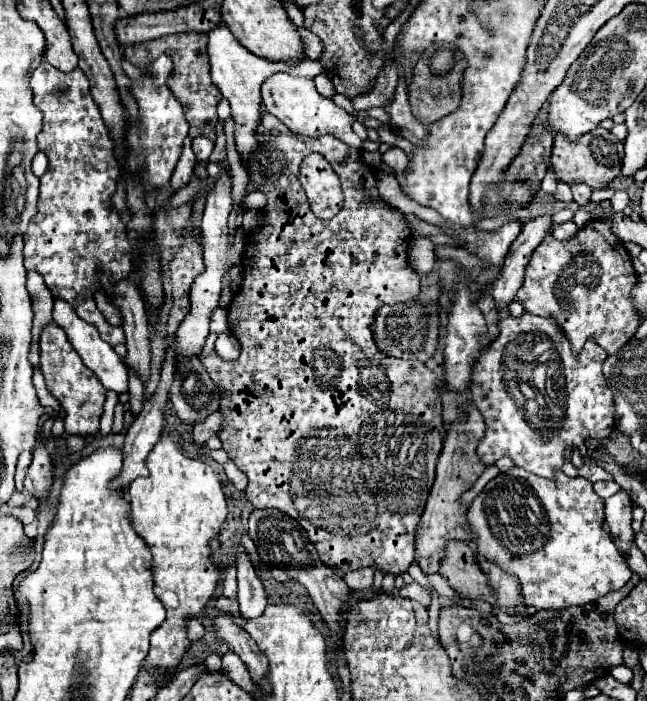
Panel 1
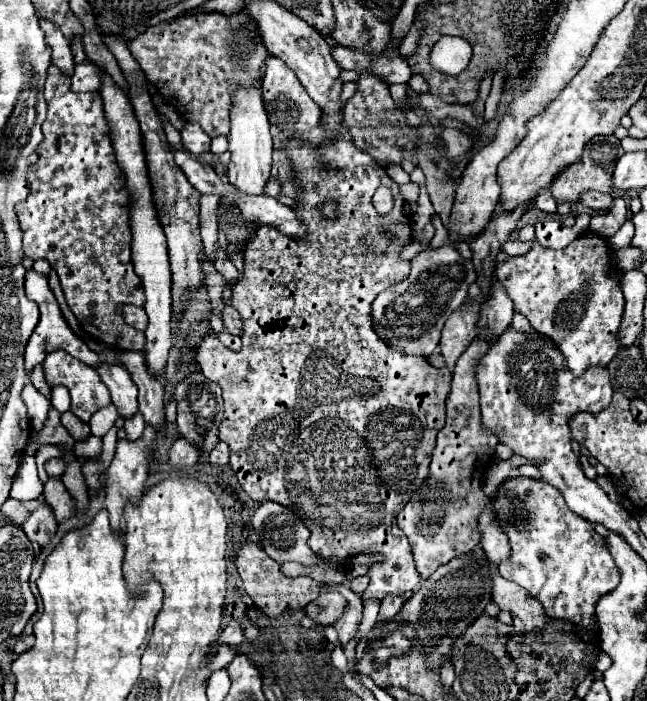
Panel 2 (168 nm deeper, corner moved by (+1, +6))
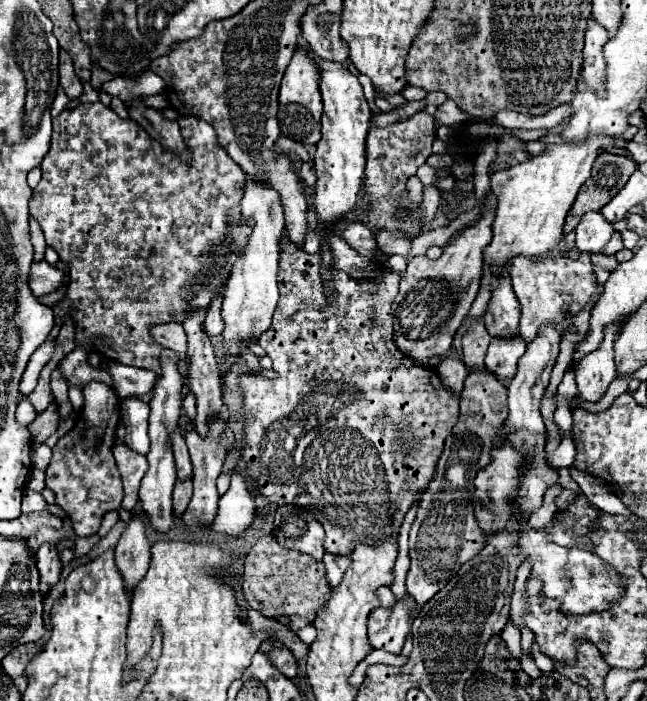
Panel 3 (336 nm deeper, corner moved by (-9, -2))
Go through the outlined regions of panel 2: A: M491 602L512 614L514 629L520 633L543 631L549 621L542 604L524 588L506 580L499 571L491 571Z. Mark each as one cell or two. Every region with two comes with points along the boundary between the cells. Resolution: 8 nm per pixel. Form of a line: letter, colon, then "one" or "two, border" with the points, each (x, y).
A: one

